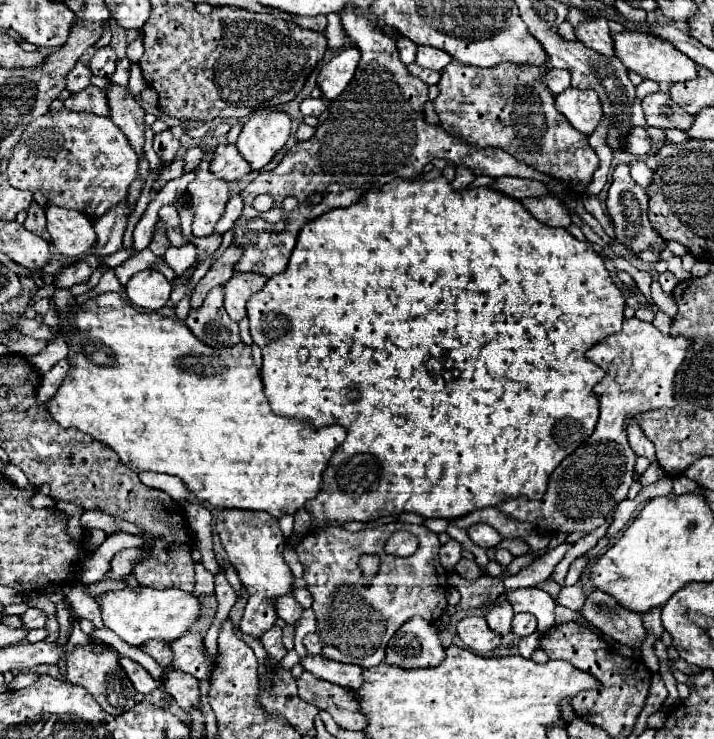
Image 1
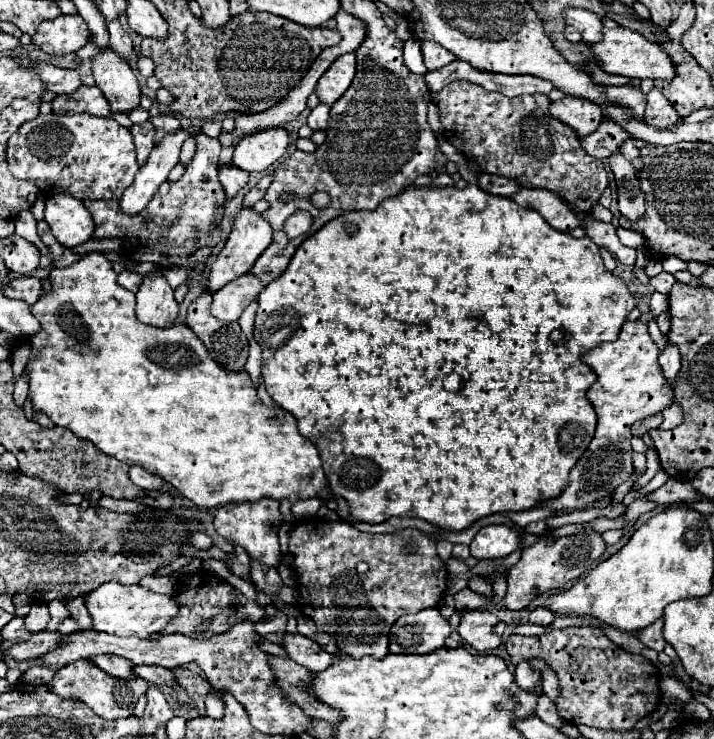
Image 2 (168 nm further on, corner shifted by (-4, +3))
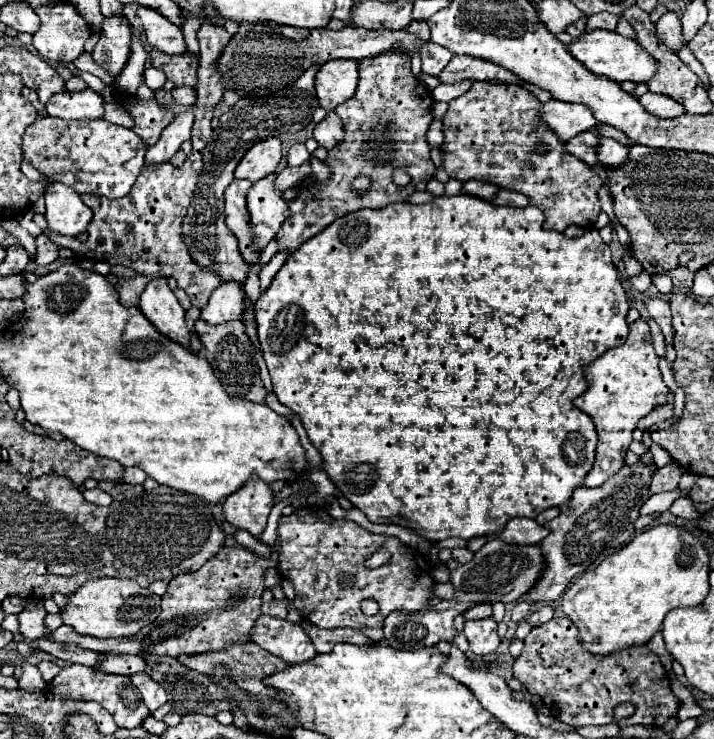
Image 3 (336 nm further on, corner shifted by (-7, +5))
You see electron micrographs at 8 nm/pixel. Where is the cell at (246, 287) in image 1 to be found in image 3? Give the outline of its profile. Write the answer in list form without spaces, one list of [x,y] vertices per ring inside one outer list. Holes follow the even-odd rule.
[[[236,281],[222,283],[210,297],[208,305],[202,309],[200,317],[210,325],[242,319],[246,309],[246,291]]]

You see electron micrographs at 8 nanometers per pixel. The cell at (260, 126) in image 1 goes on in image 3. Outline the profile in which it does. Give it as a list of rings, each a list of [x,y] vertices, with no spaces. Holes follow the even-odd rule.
[[[278,137],[264,139],[260,143],[252,145],[244,153],[244,157],[238,163],[234,175],[236,175],[236,179],[258,181],[258,179],[274,173],[280,159],[282,159],[282,141]]]

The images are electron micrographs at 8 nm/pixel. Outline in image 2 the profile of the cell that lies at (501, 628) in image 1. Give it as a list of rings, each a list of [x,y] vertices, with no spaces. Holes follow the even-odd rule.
[[[589,529],[585,533],[575,533],[567,537],[539,537],[537,543],[529,545],[523,549],[521,559],[517,565],[511,567],[509,577],[507,577],[507,595],[503,599],[507,609],[525,609],[529,603],[535,601],[535,597],[563,589],[565,583],[583,577],[589,571],[589,561],[591,565],[605,553],[607,545],[601,537],[601,533]],[[563,567],[565,567],[565,583],[563,583]]]

